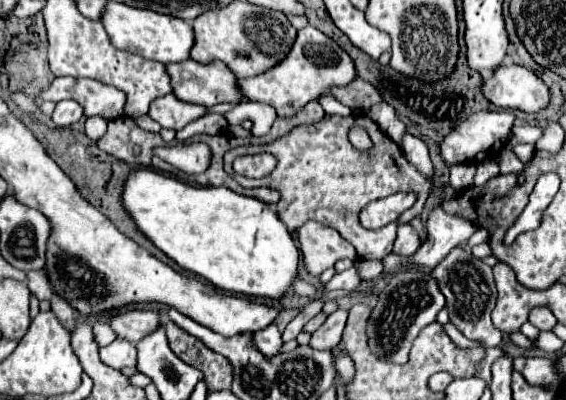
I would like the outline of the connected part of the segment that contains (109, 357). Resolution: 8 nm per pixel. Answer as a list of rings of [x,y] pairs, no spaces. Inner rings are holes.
[[[115,338],[111,344],[99,348],[99,358],[105,366],[121,370],[125,366],[135,366],[137,364],[137,350],[131,342]]]

